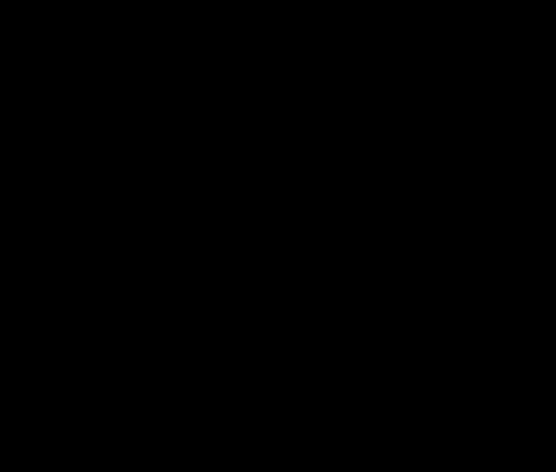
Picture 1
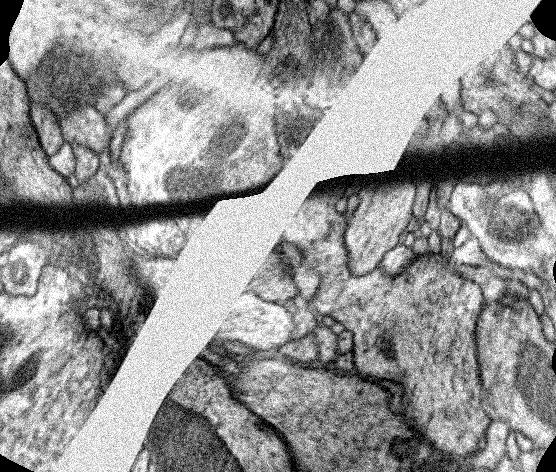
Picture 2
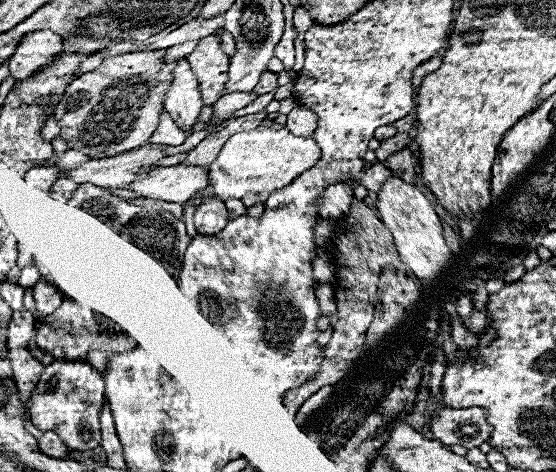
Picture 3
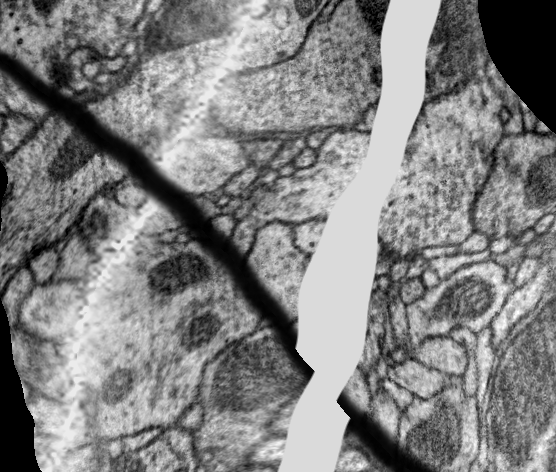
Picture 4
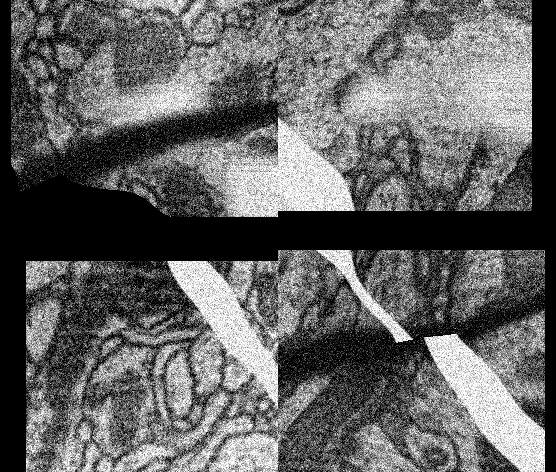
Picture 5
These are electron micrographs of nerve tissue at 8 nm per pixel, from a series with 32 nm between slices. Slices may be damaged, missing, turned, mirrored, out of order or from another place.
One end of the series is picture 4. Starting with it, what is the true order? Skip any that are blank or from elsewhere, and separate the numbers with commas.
4, 3, 2, 5

